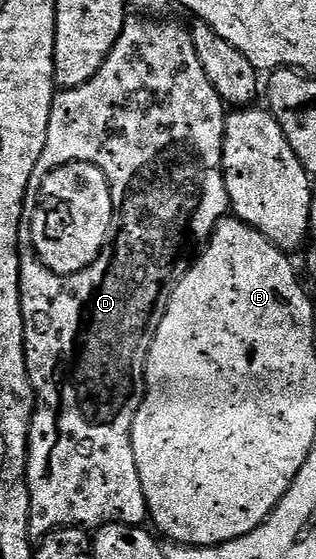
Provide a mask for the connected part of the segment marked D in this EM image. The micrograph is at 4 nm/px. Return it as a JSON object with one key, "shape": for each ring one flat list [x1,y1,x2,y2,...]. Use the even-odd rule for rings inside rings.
{"shape":[[142,17,127,18,116,45,110,50,109,57,93,78,84,85,68,87,55,94,48,123,48,141,44,145,44,153,40,155,40,161,36,163,34,176,30,179,26,190,25,210,32,213,38,207,38,194,48,173,52,173,60,165,76,165,77,163,96,165,108,177,114,194,116,212,116,234,112,239,112,249,107,250,102,258,88,269,75,275,57,275,52,273,52,269,45,267,38,260,29,222,23,221,20,225,18,256,20,257,20,297,22,298,26,341,26,368,36,400,34,418,30,420,30,455,26,458,26,484,30,490,30,534,38,541,45,535,51,535,55,529,60,527,97,529,109,523,140,527,147,522,148,508,136,465,132,433,138,416,138,408,141,407,143,401,140,388,144,383,148,353,152,349,156,329,160,329,160,321,166,315,166,306,170,303,175,289,178,288,178,282,189,273,199,258,200,252,210,242,210,236,214,234,218,224,228,215,230,198,226,192,226,178,222,172,222,146,224,145,228,108,222,102,220,93,216,93,212,81,208,81,208,73,204,73,204,65,200,65,200,57,196,55,196,45,192,43,190,36,190,27,186,25,181,27,178,23,162,22,166,21,147,21]]}

